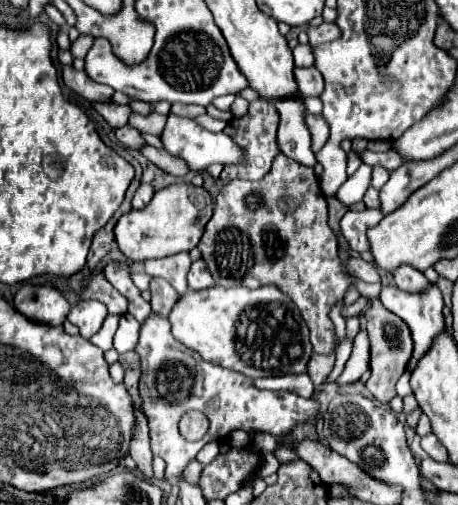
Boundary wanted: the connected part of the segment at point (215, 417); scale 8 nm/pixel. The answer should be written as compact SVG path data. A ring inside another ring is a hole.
M149 315L149 319L141 325L137 353L141 355L143 369L139 393L143 397L143 413L151 429L151 451L167 463L165 479L179 477L205 443L221 441L231 431L243 429L247 433L271 433L275 437L281 437L307 419L311 419L313 423L317 423L319 419L319 401L315 397L303 399L291 391L261 391L253 387L249 377L203 361L199 353L183 347L171 335L171 325L165 317ZM183 387L189 387L189 393L185 397ZM191 409L199 409L201 413L205 413L211 423L201 441L187 441L179 435L177 429L181 415Z

